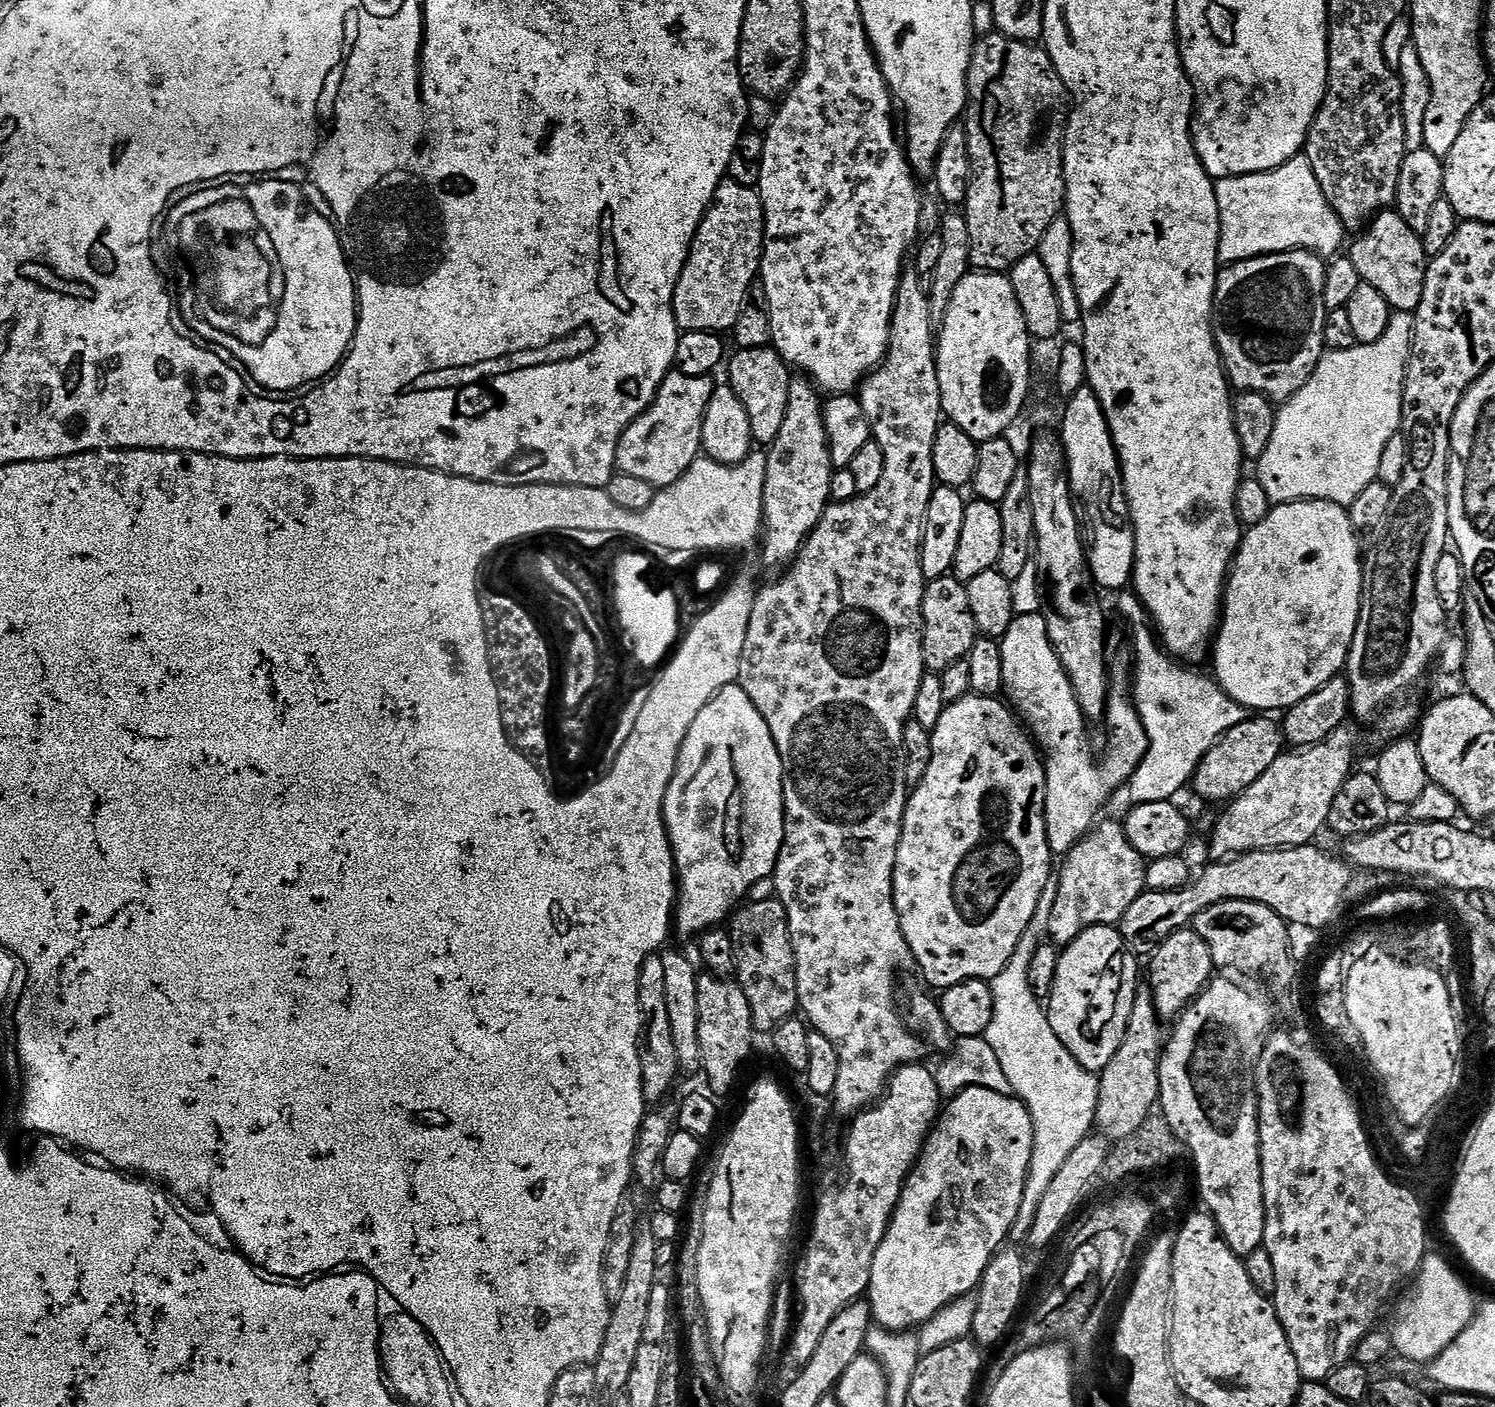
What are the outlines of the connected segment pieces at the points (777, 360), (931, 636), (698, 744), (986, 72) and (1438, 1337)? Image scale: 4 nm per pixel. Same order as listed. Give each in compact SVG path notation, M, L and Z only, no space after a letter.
M741 348L737 356L727 361L727 383L738 394L742 406L746 406L746 414L750 418L752 439L757 445L770 446L778 438L778 430L782 430L782 422L786 418L788 405L788 386L790 383L789 365L775 348Z
M949 574L929 580L924 586L922 602L924 619L924 666L929 673L942 674L954 662L965 659L968 651L976 645L978 633L974 614L970 610L970 598L963 580Z
M739 683L728 684L717 696L710 698L710 702L702 706L698 718L694 718L682 744L674 778L666 790L664 799L664 825L668 831L668 841L672 844L672 856L676 859L678 877L678 899L674 909L674 928L677 933L680 931L684 936L696 938L707 932L709 928L723 925L733 915L737 905L747 897L754 882L762 882L762 878L775 873L776 859L780 848L784 845L784 818L784 767L776 749L774 734L770 734L770 726L766 726L766 718L762 718L758 706L750 702L750 694L746 694L746 690L742 690Z
M993 34L990 36L983 37L973 47L971 66L968 72L968 95L971 97L970 107L967 109L966 116L968 120L968 125L966 125L966 131L968 134L968 152L972 155L973 161L980 162L984 160L984 167L979 167L979 170L976 173L973 173L970 190L968 191L968 198L966 201L966 217L969 226L969 262L973 269L982 271L982 272L998 272L1001 274L1007 273L1016 263L1018 263L1022 258L1033 255L1039 249L1040 243L1042 242L1042 234L1046 234L1046 230L1050 226L1050 222L1054 219L1057 219L1061 215L1062 209L1066 204L1066 193L1064 190L1064 130L1068 122L1068 113L1070 111L1070 93L1068 87L1062 82L1062 78L1056 72L1056 69L1052 67L1052 60L1049 58L1047 51L1043 47L1037 46L1035 43L1026 41L1026 40L1015 40L1009 36L1002 36L999 34Z
M1425 1255L1414 1283L1399 1297L1400 1305L1396 1308L1396 1317L1390 1327L1393 1349L1397 1353L1400 1351L1408 1360L1417 1360L1421 1366L1441 1356L1446 1346L1450 1346L1450 1342L1454 1342L1454 1338L1466 1330L1474 1315L1472 1296L1460 1281L1459 1274L1442 1257L1432 1255Z

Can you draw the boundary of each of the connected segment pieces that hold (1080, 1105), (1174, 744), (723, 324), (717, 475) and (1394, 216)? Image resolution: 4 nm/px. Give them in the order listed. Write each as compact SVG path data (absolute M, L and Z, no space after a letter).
M1053 872L1048 876L1035 906L1034 917L1018 940L1014 954L1003 970L989 981L994 994L994 1018L983 1037L959 1037L952 1050L955 1055L934 1072L936 1085L943 1097L951 1098L966 1088L987 1088L1003 1096L1016 1096L1031 1114L1031 1166L1023 1188L1022 1206L1009 1232L1009 1241L1016 1246L1027 1241L1042 1199L1063 1163L1070 1158L1078 1143L1093 1131L1099 1100L1099 1077L1081 1067L1062 1046L1061 1039L1050 1026L1043 1003L1030 987L1031 959L1049 939L1050 919L1060 885L1059 873Z
M1126 592L1118 604L1123 616L1132 626L1132 680L1130 676L1130 695L1136 709L1139 710L1139 718L1146 730L1148 740L1147 754L1143 762L1139 764L1128 783L1130 790L1129 801L1132 804L1145 804L1146 802L1158 802L1172 800L1184 787L1189 785L1192 777L1199 771L1203 760L1211 752L1213 746L1242 722L1250 718L1249 709L1234 702L1221 690L1213 677L1202 676L1195 669L1178 663L1171 657L1160 644L1153 627L1148 623L1147 609L1135 593Z
M726 178L718 186L716 198L704 215L688 261L676 283L672 309L681 333L731 333L749 299L748 291L760 275L760 259L764 253L764 207L756 188L735 184Z
M753 450L740 464L719 464L717 460L707 458L697 458L684 472L678 482L674 482L670 487L663 489L668 496L668 545L670 546L715 546L719 544L724 550L730 548L744 548L747 544L757 543L762 532L764 523L764 487L766 486L766 466L768 465L768 453L764 450Z
M1385 210L1373 216L1357 236L1360 237L1352 244L1350 258L1361 281L1374 286L1374 290L1386 298L1393 312L1415 313L1416 307L1422 302L1424 279L1430 259L1424 252L1422 237L1410 230L1410 226L1406 226L1400 213L1395 210Z

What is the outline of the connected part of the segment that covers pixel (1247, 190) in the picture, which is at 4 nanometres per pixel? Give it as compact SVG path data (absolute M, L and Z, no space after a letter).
M1301 154L1292 160L1288 160L1282 166L1278 166L1269 172L1255 172L1245 176L1227 176L1224 180L1216 180L1216 197L1218 198L1218 214L1220 215L1220 245L1218 254L1220 255L1220 264L1227 266L1237 264L1239 260L1252 260L1256 256L1272 256L1275 252L1295 252L1303 250L1314 252L1321 258L1332 258L1337 255L1340 243L1344 240L1346 229L1344 223L1338 218L1336 211L1326 202L1326 194L1322 194L1322 186L1318 186L1318 178L1314 178L1314 170L1310 166L1307 155Z

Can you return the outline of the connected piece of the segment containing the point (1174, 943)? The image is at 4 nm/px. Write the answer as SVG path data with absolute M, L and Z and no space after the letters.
M1193 928L1180 929L1163 941L1155 949L1156 954L1150 964L1150 974L1154 980L1152 989L1154 993L1154 1004L1161 1021L1173 1021L1177 1019L1181 1012L1192 1003L1206 988L1215 973L1216 967L1209 947L1203 942L1201 936Z

